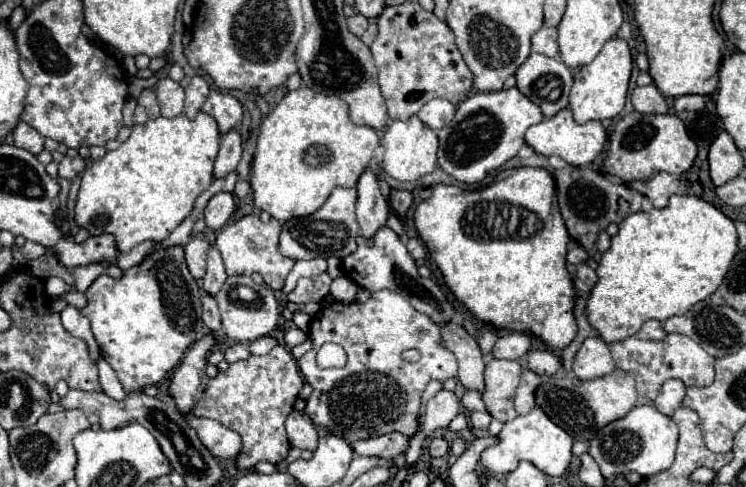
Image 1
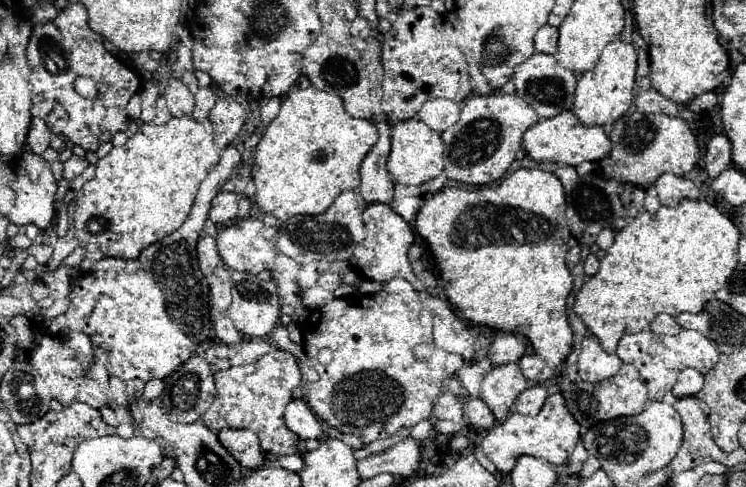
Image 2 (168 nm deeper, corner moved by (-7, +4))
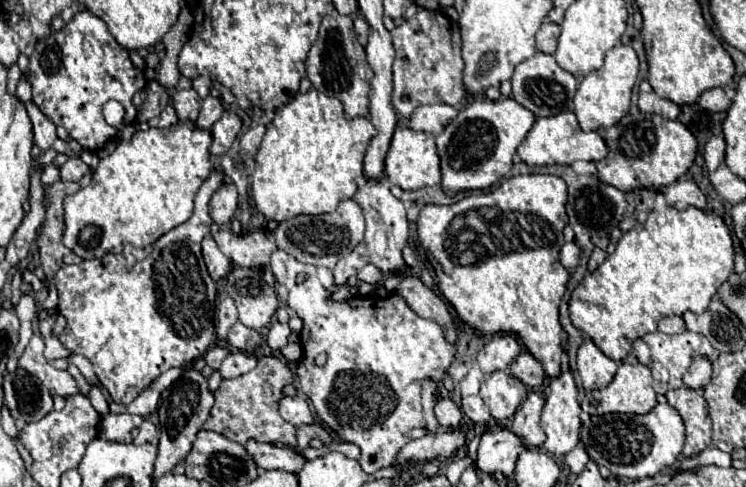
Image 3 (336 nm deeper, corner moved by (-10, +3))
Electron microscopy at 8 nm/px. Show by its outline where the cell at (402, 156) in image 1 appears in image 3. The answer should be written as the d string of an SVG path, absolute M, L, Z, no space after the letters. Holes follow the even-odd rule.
M399 127L393 135L393 141L385 159L385 173L391 183L409 191L441 183L441 167L439 167L435 137L421 131L413 131L409 127Z

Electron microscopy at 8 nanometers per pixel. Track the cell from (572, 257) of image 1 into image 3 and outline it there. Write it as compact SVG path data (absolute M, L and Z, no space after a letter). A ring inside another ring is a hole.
M565 243L561 253L559 253L559 261L567 267L567 269L575 269L579 265L579 247L575 243Z

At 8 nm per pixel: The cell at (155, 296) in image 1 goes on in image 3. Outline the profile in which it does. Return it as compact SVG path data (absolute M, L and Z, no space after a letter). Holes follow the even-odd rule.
M213 171L195 195L195 211L189 221L171 229L153 243L151 255L137 261L131 269L121 269L113 253L101 259L81 261L79 265L63 265L55 273L55 287L59 291L59 313L67 319L67 327L59 335L61 343L71 351L85 355L93 363L99 383L111 393L115 403L129 405L153 379L171 367L187 367L197 357L205 355L215 339L213 305L215 281L209 277L201 255L201 241L209 233L213 219L209 217L211 195L223 185L223 171Z

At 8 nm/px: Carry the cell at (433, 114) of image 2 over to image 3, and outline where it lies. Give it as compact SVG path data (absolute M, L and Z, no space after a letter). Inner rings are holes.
M437 103L437 105L423 105L419 109L413 111L413 115L409 117L409 127L415 131L425 131L425 133L433 133L439 135L449 121L453 121L457 117L457 109L445 103Z

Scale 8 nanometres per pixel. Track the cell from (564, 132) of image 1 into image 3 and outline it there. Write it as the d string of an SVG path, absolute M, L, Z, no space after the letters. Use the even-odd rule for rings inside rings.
M563 111L553 117L539 117L531 131L527 133L525 141L519 145L517 153L527 165L571 165L579 159L583 161L601 161L607 157L607 143L597 131L581 131L575 113Z

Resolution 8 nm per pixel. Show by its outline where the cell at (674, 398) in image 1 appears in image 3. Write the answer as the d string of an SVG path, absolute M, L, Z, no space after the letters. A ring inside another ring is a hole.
M695 359L689 371L683 375L683 385L689 389L703 389L711 381L711 363L709 359Z

